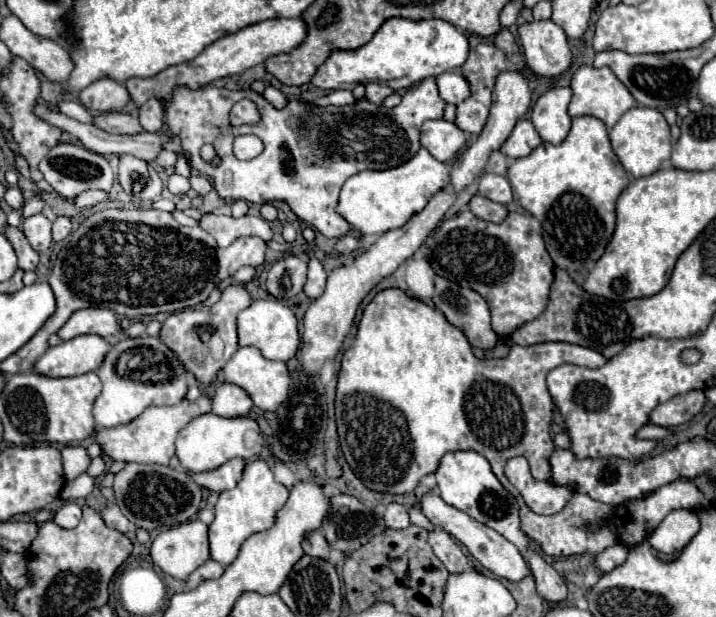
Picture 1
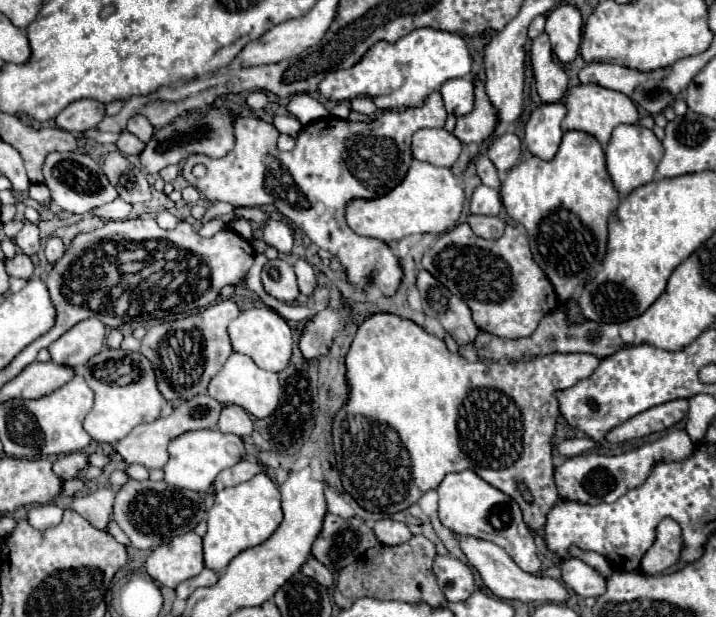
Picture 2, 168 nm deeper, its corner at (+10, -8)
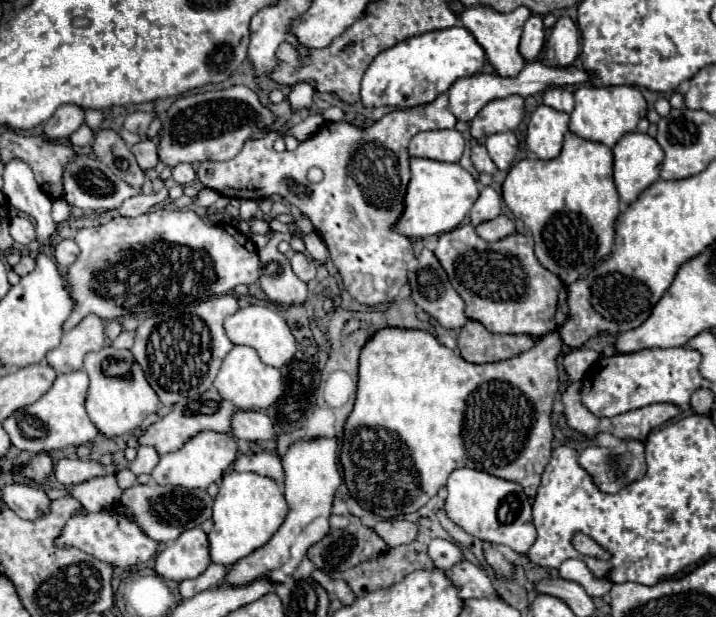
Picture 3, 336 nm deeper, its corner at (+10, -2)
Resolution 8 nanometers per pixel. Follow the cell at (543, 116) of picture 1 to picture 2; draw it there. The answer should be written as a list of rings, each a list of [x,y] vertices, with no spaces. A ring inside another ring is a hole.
[[[560,102],[544,104],[532,112],[530,120],[526,122],[524,144],[534,156],[542,160],[554,158],[554,154],[558,152],[560,140],[562,140],[560,124],[564,116],[566,116],[566,106]]]

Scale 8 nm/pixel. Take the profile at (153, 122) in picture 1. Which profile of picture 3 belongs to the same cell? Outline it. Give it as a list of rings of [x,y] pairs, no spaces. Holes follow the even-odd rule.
[[[132,112],[124,120],[124,128],[130,130],[130,132],[134,132],[134,134],[146,136],[152,118],[154,118],[154,114],[148,114],[148,112]]]

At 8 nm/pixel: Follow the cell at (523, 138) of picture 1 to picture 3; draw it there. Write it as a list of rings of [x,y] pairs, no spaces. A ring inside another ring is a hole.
[[[514,132],[490,134],[486,138],[486,148],[498,170],[508,170],[518,152],[518,138],[514,136]]]

